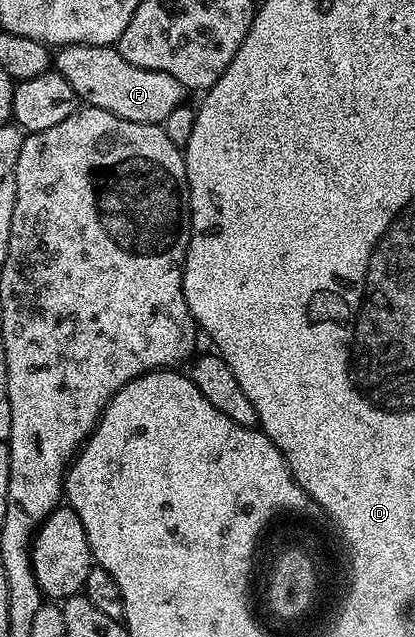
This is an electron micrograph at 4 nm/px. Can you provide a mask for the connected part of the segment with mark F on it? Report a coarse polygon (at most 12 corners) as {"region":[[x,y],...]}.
{"region":[[62,46],[55,69],[84,105],[156,126],[187,97],[113,46]]}

